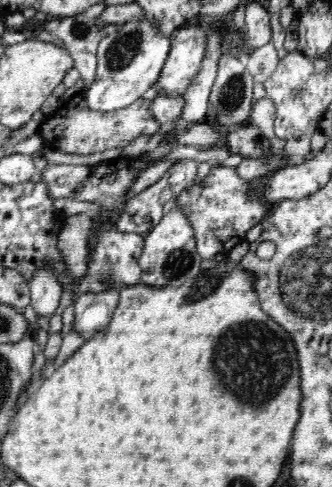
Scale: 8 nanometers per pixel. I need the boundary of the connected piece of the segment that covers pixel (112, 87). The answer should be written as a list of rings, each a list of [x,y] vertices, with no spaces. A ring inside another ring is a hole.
[[[135,19],[108,34],[97,50],[98,65],[91,86],[86,90],[86,108],[111,112],[128,107],[154,86],[171,50],[171,38],[159,33],[149,20]]]

